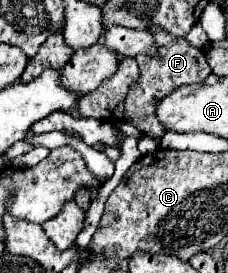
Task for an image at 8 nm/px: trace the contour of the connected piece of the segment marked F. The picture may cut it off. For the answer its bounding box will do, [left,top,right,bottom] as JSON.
[123,28,211,138]

